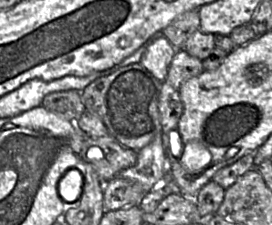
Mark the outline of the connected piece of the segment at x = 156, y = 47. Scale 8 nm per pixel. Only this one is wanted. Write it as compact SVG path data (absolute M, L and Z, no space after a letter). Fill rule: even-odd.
M162 34L149 41L140 63L161 82L166 80L176 48Z

